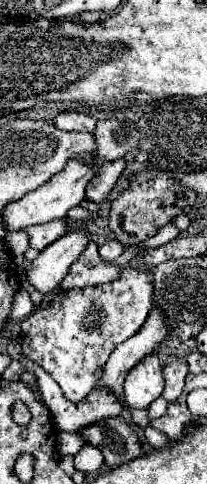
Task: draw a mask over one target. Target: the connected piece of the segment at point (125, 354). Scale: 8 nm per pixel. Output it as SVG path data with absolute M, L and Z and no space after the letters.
M152 306L142 328L132 338L118 344L116 350L110 354L110 360L106 362L104 374L100 378L100 386L110 388L120 400L124 400L122 384L124 384L126 374L144 356L156 352L166 338L168 338L168 330L162 318L162 310L158 310L158 306Z

